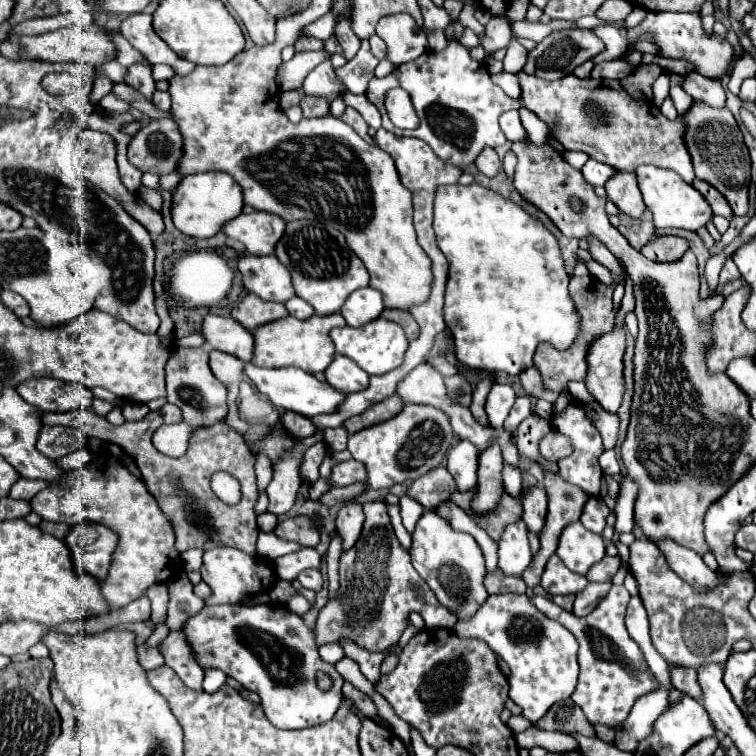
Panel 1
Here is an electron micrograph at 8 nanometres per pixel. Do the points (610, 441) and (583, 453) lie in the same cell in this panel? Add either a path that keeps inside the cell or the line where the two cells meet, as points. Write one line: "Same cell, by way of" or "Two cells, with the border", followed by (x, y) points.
Two cells, with the border (581, 403), (584, 406), (588, 419), (593, 421), (593, 424), (600, 432), (605, 449)

